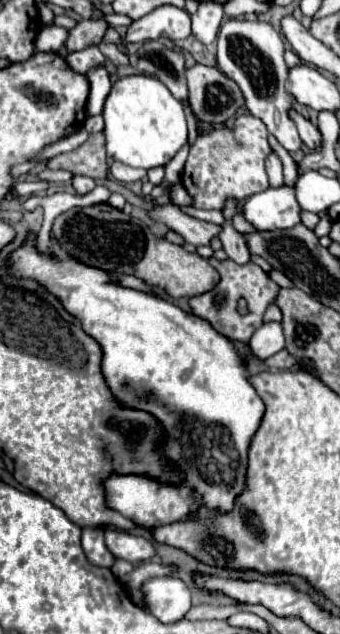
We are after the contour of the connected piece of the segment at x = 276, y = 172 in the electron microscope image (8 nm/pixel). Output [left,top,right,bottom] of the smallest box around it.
[267,154,283,188]

